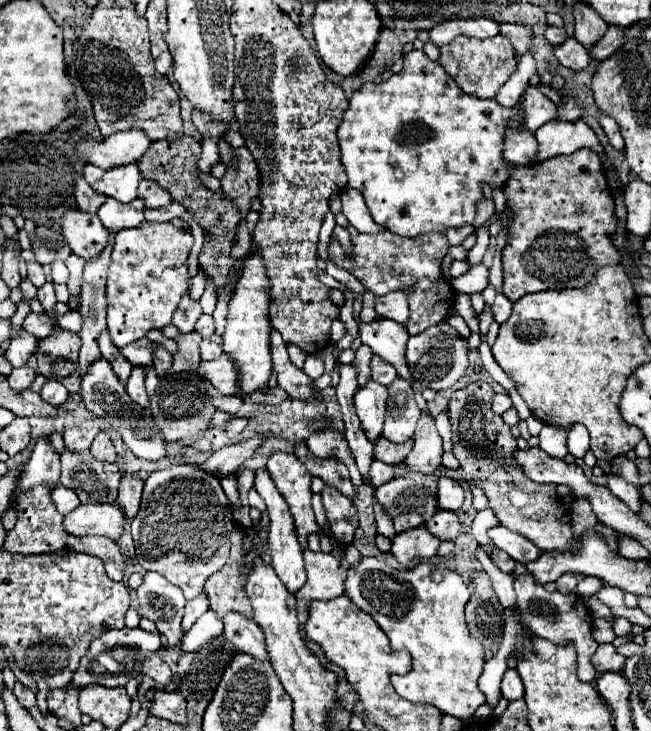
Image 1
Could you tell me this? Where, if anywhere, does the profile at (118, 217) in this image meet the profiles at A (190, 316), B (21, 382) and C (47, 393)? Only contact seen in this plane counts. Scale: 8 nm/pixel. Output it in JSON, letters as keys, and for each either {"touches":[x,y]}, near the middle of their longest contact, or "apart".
{"A":"apart","B":"apart","C":"apart"}

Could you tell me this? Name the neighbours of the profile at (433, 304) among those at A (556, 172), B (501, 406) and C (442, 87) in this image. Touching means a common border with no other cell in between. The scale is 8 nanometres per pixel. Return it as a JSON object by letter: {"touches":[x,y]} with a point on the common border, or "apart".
{"A":"apart","B":"apart","C":{"touches":[413,237]}}

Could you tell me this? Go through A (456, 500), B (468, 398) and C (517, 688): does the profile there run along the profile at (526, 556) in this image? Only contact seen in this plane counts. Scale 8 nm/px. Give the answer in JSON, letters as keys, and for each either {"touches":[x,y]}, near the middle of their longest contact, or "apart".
{"A":"apart","B":{"touches":[523,535]},"C":"apart"}

